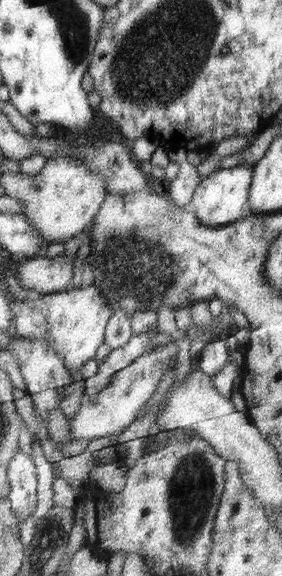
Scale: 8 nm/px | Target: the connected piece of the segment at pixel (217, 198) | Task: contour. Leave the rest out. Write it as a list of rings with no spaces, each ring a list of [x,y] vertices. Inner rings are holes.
[[[239,165],[233,168],[218,169],[210,175],[203,176],[201,185],[197,187],[190,206],[197,218],[205,226],[225,226],[248,215],[249,195],[253,184],[254,165]]]

